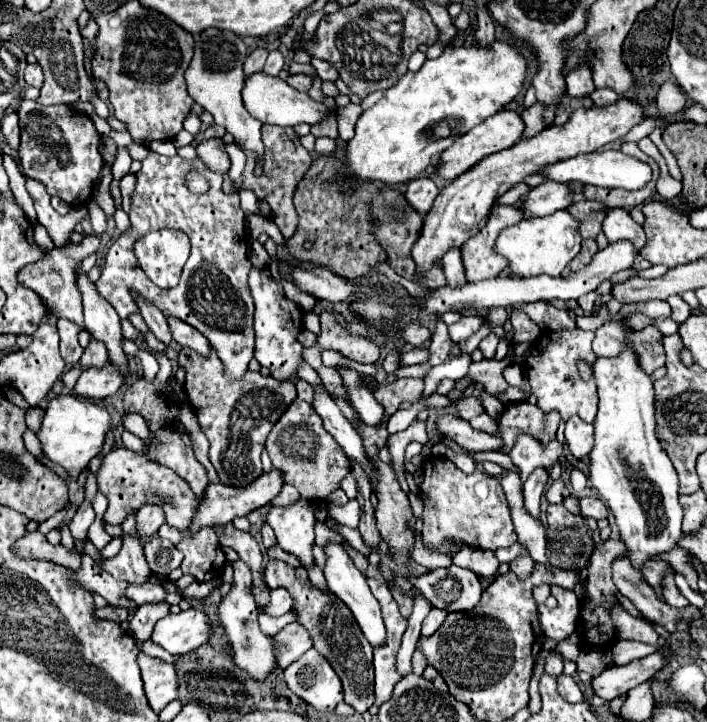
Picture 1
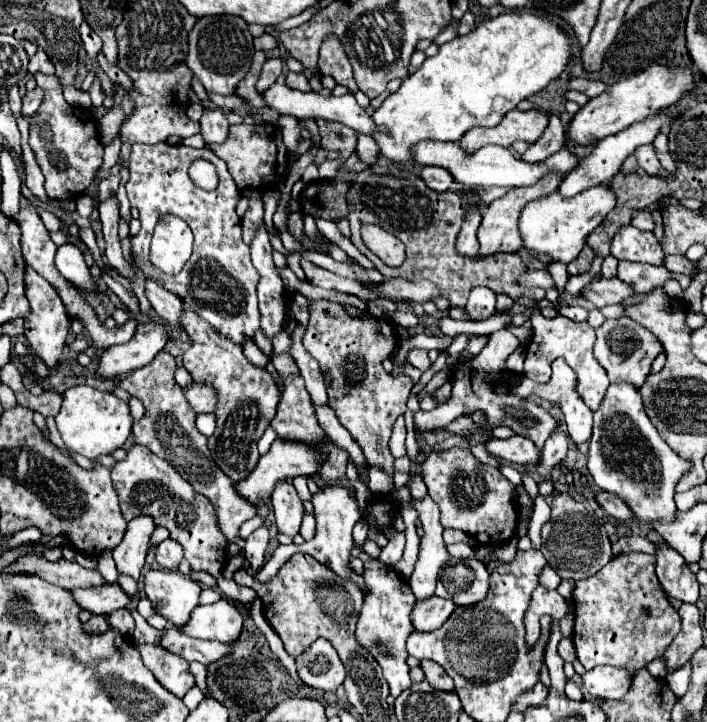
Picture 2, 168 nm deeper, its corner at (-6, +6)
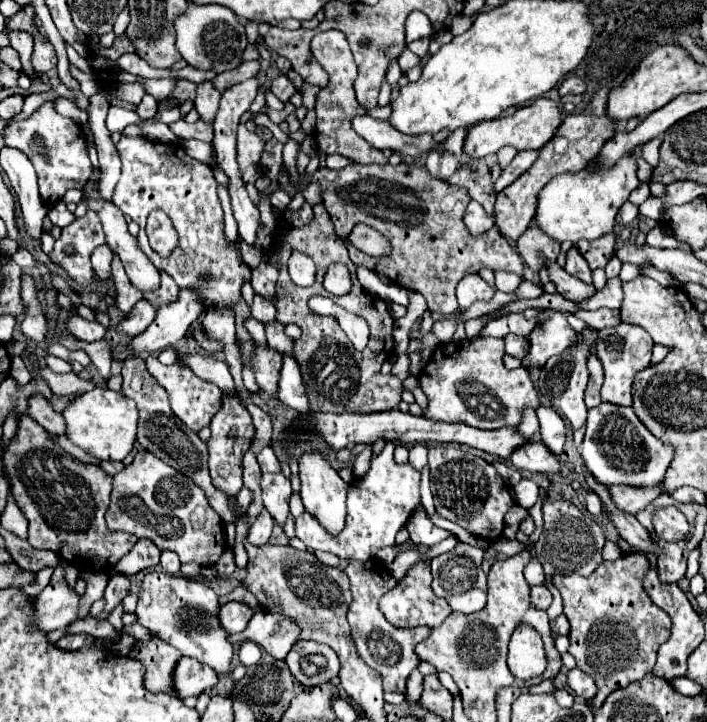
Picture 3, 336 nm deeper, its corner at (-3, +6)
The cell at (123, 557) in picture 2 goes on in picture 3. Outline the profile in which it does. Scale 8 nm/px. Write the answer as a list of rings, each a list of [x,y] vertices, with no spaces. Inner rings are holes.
[[[111,574],[109,576],[109,584],[107,584],[107,590],[105,590],[107,606],[105,606],[105,612],[101,614],[101,618],[107,618],[107,614],[127,596],[129,586],[131,586],[131,582],[125,574]]]

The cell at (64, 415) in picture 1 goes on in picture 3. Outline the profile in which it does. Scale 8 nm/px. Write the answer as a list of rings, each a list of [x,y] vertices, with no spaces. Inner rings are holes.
[[[95,388],[73,398],[61,414],[65,418],[67,438],[87,454],[99,460],[123,460],[131,452],[139,414],[135,402],[125,398],[123,394],[117,394],[109,388]]]

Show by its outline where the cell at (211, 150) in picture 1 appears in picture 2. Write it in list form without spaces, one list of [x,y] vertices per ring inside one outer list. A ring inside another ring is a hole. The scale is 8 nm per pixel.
[[[206,108],[200,118],[200,126],[202,126],[202,136],[204,136],[206,144],[226,140],[228,120],[220,108]]]

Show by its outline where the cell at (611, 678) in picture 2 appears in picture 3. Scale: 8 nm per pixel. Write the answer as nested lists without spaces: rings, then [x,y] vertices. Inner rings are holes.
[[[575,668],[575,670],[569,670],[569,674],[567,674],[567,684],[569,684],[569,688],[577,694],[577,696],[581,696],[581,698],[593,698],[595,694],[597,694],[597,684],[595,684],[595,680],[589,676],[589,674],[585,674],[583,670],[579,670],[579,668]]]

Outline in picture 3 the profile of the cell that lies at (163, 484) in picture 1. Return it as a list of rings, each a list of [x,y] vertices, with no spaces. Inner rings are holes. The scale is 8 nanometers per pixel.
[[[147,450],[137,452],[133,462],[113,476],[107,526],[109,530],[121,530],[137,538],[149,538],[159,548],[177,552],[183,564],[195,562],[199,566],[213,566],[227,548],[223,522],[207,504],[203,490]]]

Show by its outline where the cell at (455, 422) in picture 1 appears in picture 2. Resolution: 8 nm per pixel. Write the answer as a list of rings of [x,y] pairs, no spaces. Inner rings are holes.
[[[512,436],[508,440],[490,438],[490,442],[486,442],[486,448],[490,454],[512,464],[538,464],[540,458],[540,450],[528,438],[522,436]]]

